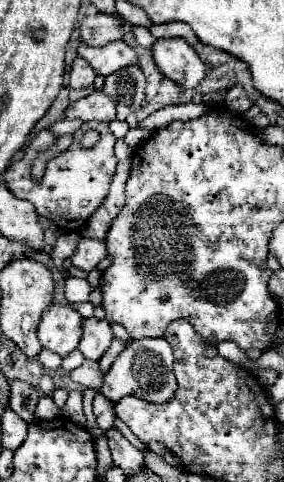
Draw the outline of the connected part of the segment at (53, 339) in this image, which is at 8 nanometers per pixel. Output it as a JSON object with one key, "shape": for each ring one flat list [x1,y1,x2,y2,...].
{"shape":[[52,305,38,325,40,343,64,357,78,347,82,337,82,317,70,305]]}

